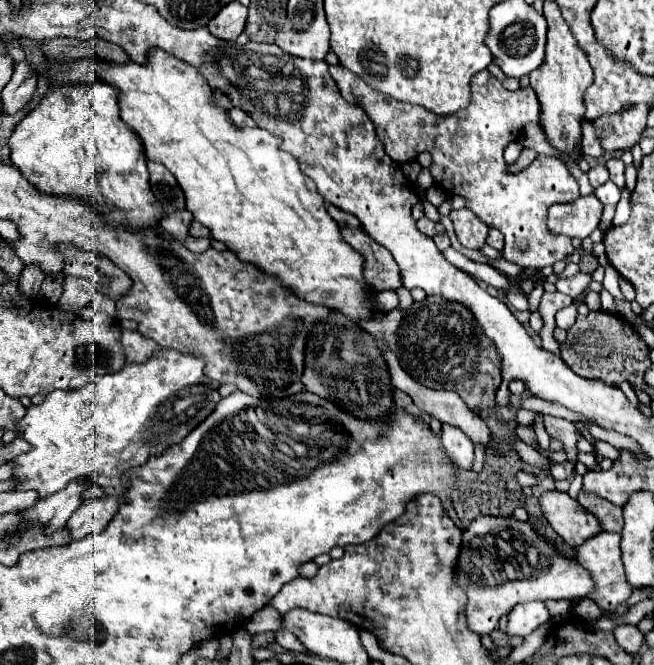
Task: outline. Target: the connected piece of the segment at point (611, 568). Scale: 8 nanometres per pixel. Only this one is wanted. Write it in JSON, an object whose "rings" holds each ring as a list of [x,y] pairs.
{"rings":[[[602,531],[602,533],[594,535],[592,539],[584,541],[584,545],[580,545],[576,549],[576,557],[580,557],[580,561],[584,561],[584,567],[592,573],[592,577],[596,577],[596,593],[592,593],[590,599],[594,599],[602,609],[614,611],[620,603],[624,603],[632,595],[632,585],[626,581],[626,575],[624,575],[618,533]]]}

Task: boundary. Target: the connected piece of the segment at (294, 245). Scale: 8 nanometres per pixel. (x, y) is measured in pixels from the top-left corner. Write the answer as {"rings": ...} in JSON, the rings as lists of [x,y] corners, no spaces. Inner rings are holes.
{"rings":[[[156,49],[156,53],[148,57],[148,65],[138,65],[134,61],[128,65],[96,65],[90,59],[78,59],[52,65],[50,75],[52,83],[92,83],[94,77],[98,77],[116,85],[120,89],[120,117],[140,137],[146,157],[170,169],[186,195],[186,205],[194,219],[208,227],[216,241],[222,241],[230,251],[236,251],[242,261],[250,261],[264,269],[264,273],[280,277],[280,281],[284,281],[300,299],[328,309],[340,309],[352,321],[374,315],[374,303],[362,281],[364,257],[342,239],[340,227],[326,213],[324,199],[316,191],[314,181],[300,171],[298,161],[290,153],[280,149],[280,137],[260,127],[236,127],[224,109],[212,107],[212,89],[198,69]]]}

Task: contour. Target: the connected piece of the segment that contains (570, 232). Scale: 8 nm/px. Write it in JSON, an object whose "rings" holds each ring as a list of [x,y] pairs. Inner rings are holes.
{"rings":[[[580,195],[572,203],[552,205],[548,209],[548,229],[552,233],[568,235],[568,237],[588,237],[600,223],[602,203],[592,195]]]}

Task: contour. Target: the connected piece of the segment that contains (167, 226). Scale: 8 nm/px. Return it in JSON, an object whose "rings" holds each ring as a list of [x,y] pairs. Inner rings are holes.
{"rings":[[[172,213],[172,217],[160,219],[160,227],[166,233],[170,233],[174,239],[180,239],[180,241],[190,237],[190,233],[188,233],[190,223],[192,223],[192,215],[190,213]]]}

